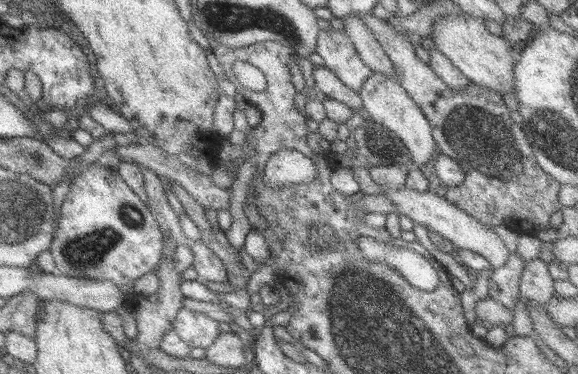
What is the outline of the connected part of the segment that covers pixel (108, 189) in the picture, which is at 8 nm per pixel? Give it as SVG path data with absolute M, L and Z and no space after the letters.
M88 164L84 171L72 176L69 190L62 200L58 227L54 228L53 238L48 247L55 265L55 271L66 277L108 280L123 291L123 301L114 309L120 314L120 325L128 340L136 337L136 319L131 309L138 293L132 291L132 282L137 277L148 274L159 263L163 248L163 237L155 217L140 201L140 198L120 179L115 170L99 164Z

